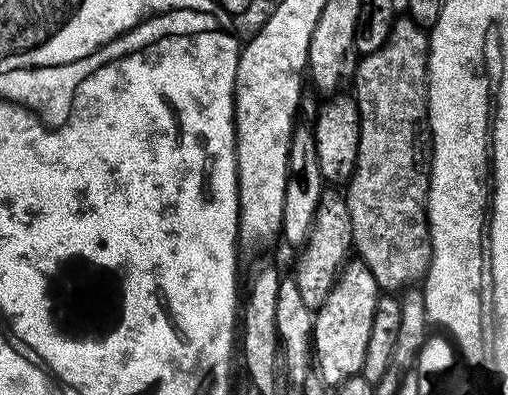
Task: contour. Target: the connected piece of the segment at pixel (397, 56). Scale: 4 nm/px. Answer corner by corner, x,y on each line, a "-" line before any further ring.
394,18
391,29
389,30
389,36
387,37
385,44
379,49
375,49
375,53
360,56
360,58
358,58
356,61
358,62
357,72
355,72
353,75
353,88
351,88
351,91
357,100
357,112
359,113
361,128
359,129
359,153
357,154
357,164
355,165
355,169
353,170
353,176
349,178
347,190
344,192
345,204
347,205
347,209
351,213
351,233
353,234
353,246
355,248
356,258
363,260
363,262
367,265
367,269
371,269
371,277
375,277
377,279
378,288
384,289
386,292
393,293
398,290
396,287
401,287
400,289
409,289
414,285
420,284
422,280
424,280
425,276
429,274
429,262
431,261
431,257
433,256
433,242
429,240
429,216
427,214
427,175
423,170
423,163
421,167
420,157
417,156
417,134
419,134
420,131
423,131
423,124
427,119
427,104
429,101
429,35
427,34
426,28
420,27
420,25
411,18

